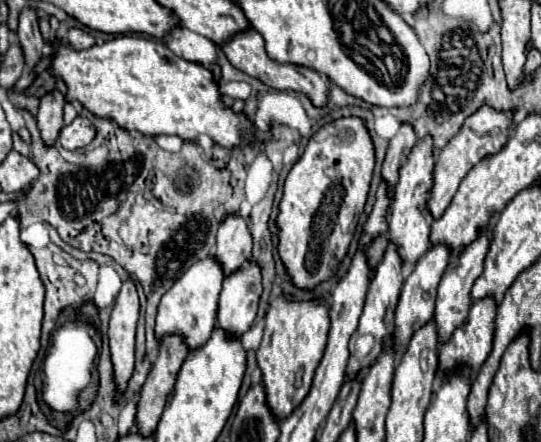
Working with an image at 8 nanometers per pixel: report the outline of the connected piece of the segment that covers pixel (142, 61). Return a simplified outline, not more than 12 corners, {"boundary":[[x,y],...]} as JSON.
{"boundary":[[155,39],[85,51],[51,75],[95,117],[149,137],[253,139],[211,71]]}

